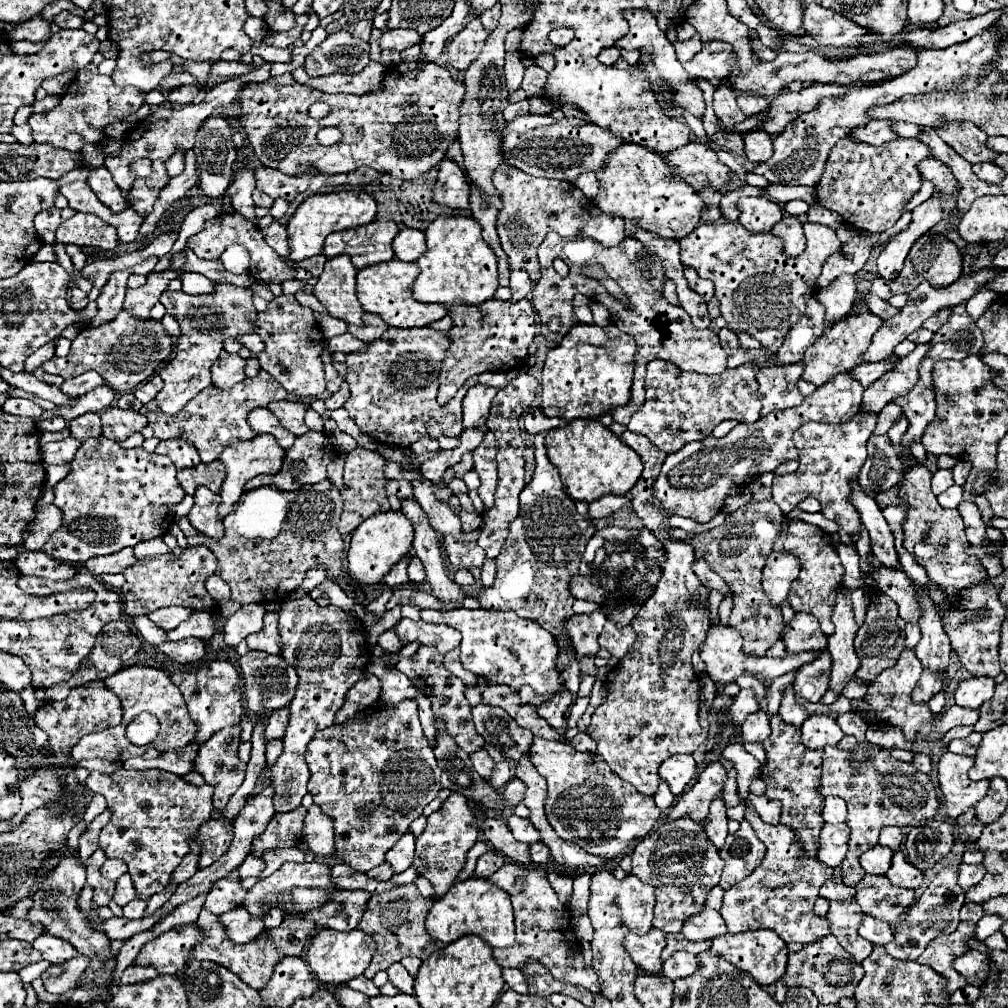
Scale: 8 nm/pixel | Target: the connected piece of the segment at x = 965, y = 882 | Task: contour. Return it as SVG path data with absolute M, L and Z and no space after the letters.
M960 864L960 874L958 874L958 882L964 890L970 890L972 886L976 886L976 882L980 882L986 874L986 868L980 866L972 866L972 864Z

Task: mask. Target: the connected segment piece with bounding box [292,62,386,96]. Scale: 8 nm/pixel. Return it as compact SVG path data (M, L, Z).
M370 62L362 72L358 74L332 74L332 76L318 76L310 78L304 68L298 68L292 72L296 82L312 86L322 92L342 92L342 94L370 94L382 90L382 80L386 74L386 68L380 62Z

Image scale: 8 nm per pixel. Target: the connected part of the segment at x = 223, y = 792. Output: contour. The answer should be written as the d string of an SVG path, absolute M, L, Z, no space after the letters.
M228 726L228 730L220 730L216 732L208 742L204 742L196 754L196 758L192 760L194 770L198 774L204 776L206 784L210 784L214 788L214 796L212 796L212 804L214 808L224 808L236 790L241 786L246 774L247 764L242 762L238 757L238 747L240 745L241 728L236 726Z

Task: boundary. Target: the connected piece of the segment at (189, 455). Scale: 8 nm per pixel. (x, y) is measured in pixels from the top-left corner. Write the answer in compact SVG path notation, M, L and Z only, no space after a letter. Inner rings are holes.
M176 438L176 440L160 440L160 444L156 446L154 452L168 456L178 468L190 468L190 466L196 466L200 462L198 450L192 444L180 440L180 438Z

